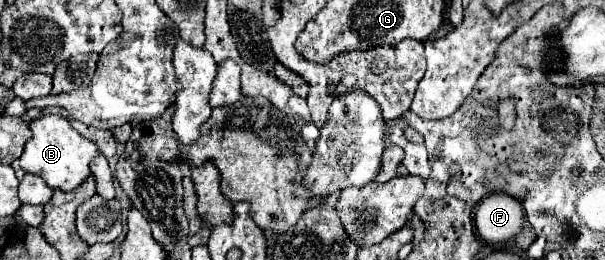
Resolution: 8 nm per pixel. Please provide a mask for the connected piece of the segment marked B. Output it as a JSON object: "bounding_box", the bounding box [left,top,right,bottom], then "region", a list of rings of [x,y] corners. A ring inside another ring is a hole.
{"bounding_box":[19,115,99,191],"region":[[[43,115],[43,117],[31,121],[29,129],[33,133],[33,137],[25,143],[23,155],[19,157],[21,167],[25,169],[25,173],[41,175],[43,181],[51,189],[63,189],[63,191],[77,189],[91,175],[89,163],[99,153],[99,149],[95,147],[95,143],[81,137],[69,125],[69,121],[65,117],[61,117],[61,115]]]}

